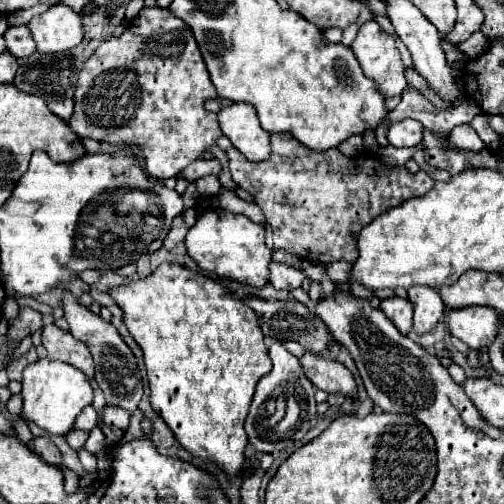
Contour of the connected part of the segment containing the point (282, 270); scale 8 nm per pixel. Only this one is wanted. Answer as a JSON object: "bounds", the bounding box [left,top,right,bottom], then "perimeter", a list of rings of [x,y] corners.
{"bounds":[269,261,305,291],"perimeter":[[[271,261],[269,265],[269,283],[275,287],[275,289],[285,289],[285,291],[291,291],[295,287],[301,287],[303,279],[305,279],[305,273],[301,269],[295,269],[295,267],[289,267],[285,263],[275,263]]]}

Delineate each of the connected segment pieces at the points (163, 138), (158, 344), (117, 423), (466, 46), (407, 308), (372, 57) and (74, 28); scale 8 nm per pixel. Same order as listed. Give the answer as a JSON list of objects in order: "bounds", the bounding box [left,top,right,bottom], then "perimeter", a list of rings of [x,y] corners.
[{"bounds":[69,7,223,179],"perimeter":[[[143,7],[123,35],[103,41],[85,61],[69,127],[79,137],[129,145],[141,155],[147,173],[169,179],[223,135],[217,115],[203,107],[213,97],[217,93],[191,27],[169,9]]]},{"bounds":[109,263,271,477],"perimeter":[[[163,263],[159,265],[149,277],[145,279],[133,279],[125,285],[119,287],[111,287],[109,295],[113,297],[113,301],[121,307],[123,311],[123,321],[131,333],[131,337],[137,341],[137,345],[143,351],[143,359],[145,359],[145,367],[147,367],[147,375],[149,375],[149,387],[151,387],[151,405],[153,409],[165,419],[165,423],[171,427],[171,431],[175,433],[177,441],[191,453],[191,455],[199,455],[203,459],[215,461],[217,465],[221,465],[221,469],[229,475],[229,477],[237,477],[243,471],[243,463],[245,463],[245,445],[247,445],[247,435],[243,429],[245,417],[247,417],[247,409],[251,405],[251,397],[255,393],[255,385],[257,381],[267,375],[267,371],[271,371],[271,359],[267,355],[267,347],[263,343],[263,333],[259,327],[259,321],[253,313],[251,307],[243,305],[241,299],[231,297],[233,293],[219,281],[203,275],[203,273],[195,273],[183,265],[177,263]]]},{"bounds":[105,407,129,431],"perimeter":[[[105,407],[105,423],[111,427],[117,427],[121,431],[127,431],[129,427],[129,413],[119,407]]]},{"bounds":[459,31,489,57],"perimeter":[[[477,31],[475,35],[471,35],[467,41],[463,41],[463,43],[459,43],[459,49],[467,55],[467,57],[479,57],[481,53],[485,53],[487,49],[489,49],[489,39],[481,33],[481,31]]]},{"bounds":[381,297,413,335],"perimeter":[[[389,297],[381,301],[381,311],[387,315],[387,319],[393,321],[393,325],[407,335],[411,331],[411,317],[413,317],[413,305],[409,299],[401,297]]]},{"bounds":[351,21,407,97],"perimeter":[[[367,21],[359,27],[351,49],[361,63],[363,73],[377,81],[379,91],[385,97],[401,95],[407,87],[407,79],[395,39],[389,33],[385,33],[375,21]]]},{"bounds":[29,5,83,53],"perimeter":[[[53,5],[47,13],[41,13],[29,21],[29,29],[33,39],[37,41],[37,49],[43,53],[59,53],[77,47],[83,41],[83,19],[67,5]]]}]

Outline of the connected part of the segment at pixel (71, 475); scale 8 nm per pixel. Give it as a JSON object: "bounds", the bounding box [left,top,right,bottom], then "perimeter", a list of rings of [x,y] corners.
{"bounds":[57,465,81,495],"perimeter":[[[57,465],[59,469],[63,469],[63,473],[65,473],[65,484],[64,489],[71,495],[71,493],[75,493],[77,489],[79,489],[79,481],[81,481],[81,477],[75,473],[75,471],[71,471],[71,469],[67,469],[67,467],[63,467],[63,465]]]}

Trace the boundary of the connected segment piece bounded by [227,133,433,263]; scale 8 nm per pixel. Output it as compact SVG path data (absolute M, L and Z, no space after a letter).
M271 135L271 157L261 163L247 161L235 147L227 149L229 157L229 171L233 181L249 191L253 195L253 201L261 207L265 213L271 229L273 229L273 243L275 249L283 249L291 255L297 255L301 259L309 261L321 261L323 257L329 257L329 261L349 261L353 263L359 255L357 251L357 237L359 231L369 225L371 219L385 213L387 209L393 209L401 205L403 201L423 195L433 187L433 179L425 173L409 173L405 167L385 167L379 163L377 157L357 157L349 159L341 155L337 149L329 149L323 153L313 153L311 149L303 147L293 137L285 135Z

